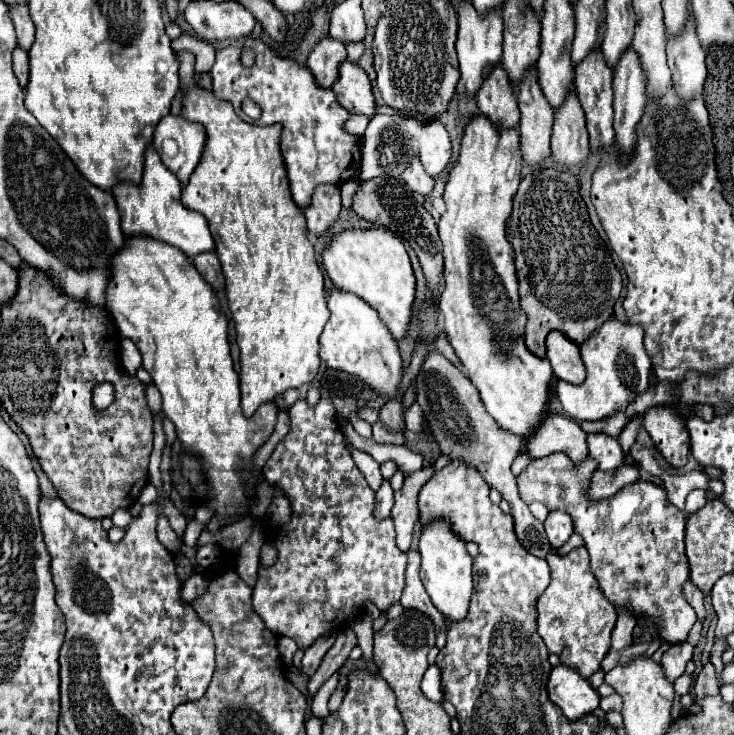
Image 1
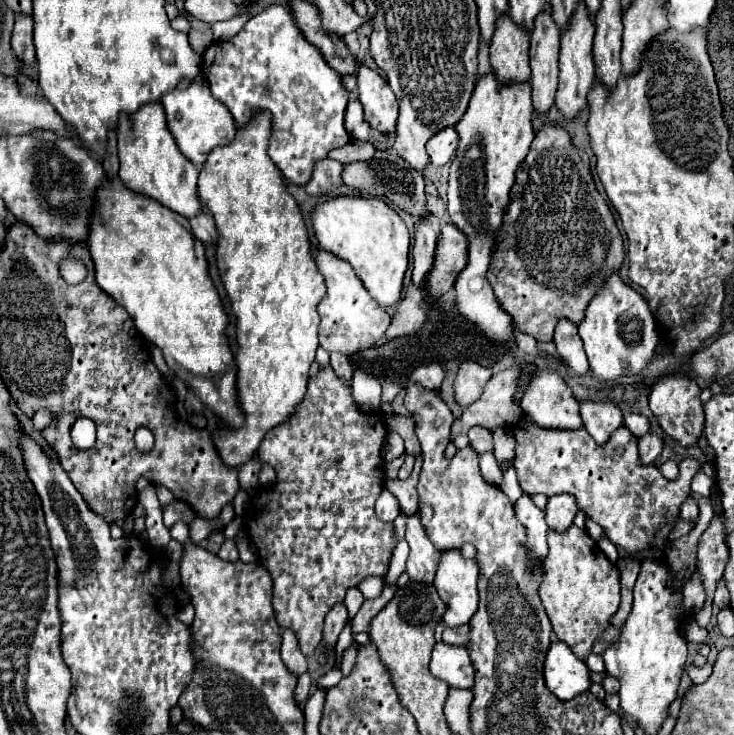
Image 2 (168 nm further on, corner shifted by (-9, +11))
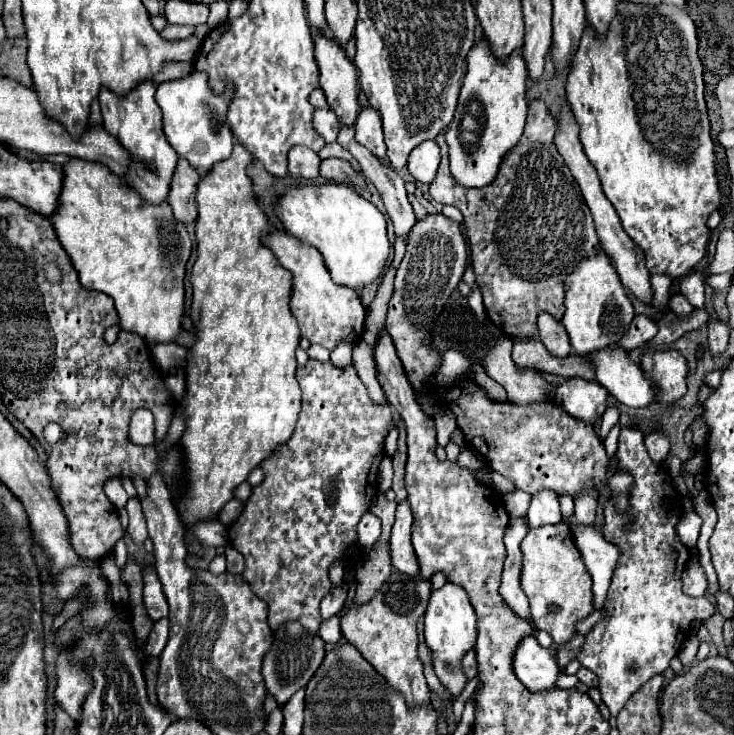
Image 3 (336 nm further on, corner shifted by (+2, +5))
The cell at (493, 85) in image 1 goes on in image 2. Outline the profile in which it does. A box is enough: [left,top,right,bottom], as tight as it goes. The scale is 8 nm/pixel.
[490,13,530,83]

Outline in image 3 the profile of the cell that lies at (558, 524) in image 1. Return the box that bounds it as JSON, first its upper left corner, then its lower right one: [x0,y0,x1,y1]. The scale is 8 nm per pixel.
[527,491,561,527]

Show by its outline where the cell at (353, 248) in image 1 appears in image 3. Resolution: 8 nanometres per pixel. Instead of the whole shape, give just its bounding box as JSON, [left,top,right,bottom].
[275,183,391,293]

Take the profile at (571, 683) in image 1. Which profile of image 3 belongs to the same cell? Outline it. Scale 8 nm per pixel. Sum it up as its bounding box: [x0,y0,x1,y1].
[513,635,561,693]

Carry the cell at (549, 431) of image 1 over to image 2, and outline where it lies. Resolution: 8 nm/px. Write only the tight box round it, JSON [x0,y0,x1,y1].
[520,369,582,429]

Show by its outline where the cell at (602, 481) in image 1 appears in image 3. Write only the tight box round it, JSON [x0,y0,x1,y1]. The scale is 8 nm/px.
[645,433,669,463]

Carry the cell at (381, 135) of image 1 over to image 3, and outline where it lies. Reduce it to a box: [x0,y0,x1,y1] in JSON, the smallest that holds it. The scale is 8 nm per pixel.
[407,141,441,183]

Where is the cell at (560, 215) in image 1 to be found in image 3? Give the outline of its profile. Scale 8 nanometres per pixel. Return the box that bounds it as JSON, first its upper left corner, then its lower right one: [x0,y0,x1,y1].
[429,101,599,341]

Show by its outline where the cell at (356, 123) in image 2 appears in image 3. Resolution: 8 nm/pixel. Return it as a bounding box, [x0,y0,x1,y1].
[313,107,341,143]

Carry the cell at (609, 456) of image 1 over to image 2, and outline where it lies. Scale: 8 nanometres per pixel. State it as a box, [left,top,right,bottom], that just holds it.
[580,401,622,445]

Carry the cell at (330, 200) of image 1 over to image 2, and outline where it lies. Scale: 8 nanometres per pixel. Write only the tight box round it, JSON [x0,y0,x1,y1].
[306,157,342,197]

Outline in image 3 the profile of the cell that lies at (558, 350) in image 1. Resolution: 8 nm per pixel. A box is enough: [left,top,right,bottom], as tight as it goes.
[537,313,571,357]

